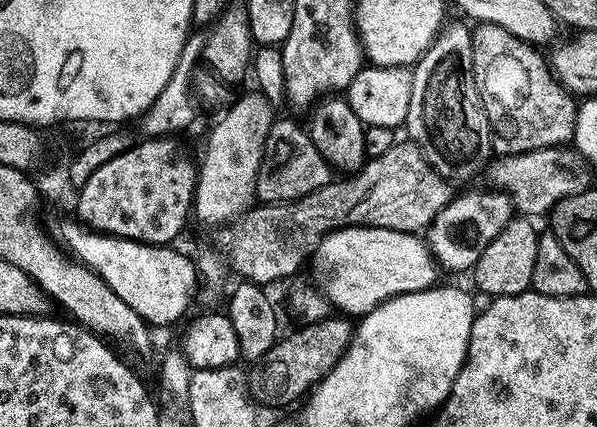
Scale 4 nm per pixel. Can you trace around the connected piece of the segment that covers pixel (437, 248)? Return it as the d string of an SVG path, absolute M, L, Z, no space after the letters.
M486 189L487 191L467 191L464 195L456 194L451 202L440 209L437 217L425 231L425 242L430 247L436 264L445 272L447 271L467 271L474 268L475 262L485 253L485 245L505 229L505 225L513 218L513 204L510 194L498 189Z

